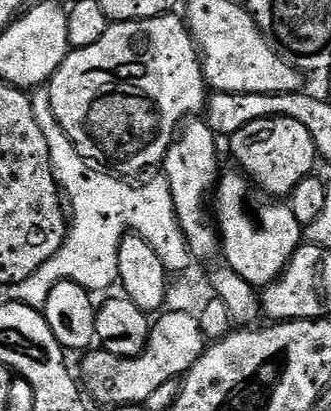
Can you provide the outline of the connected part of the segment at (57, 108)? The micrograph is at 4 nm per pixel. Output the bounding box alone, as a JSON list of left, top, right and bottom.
[48,16,208,178]

